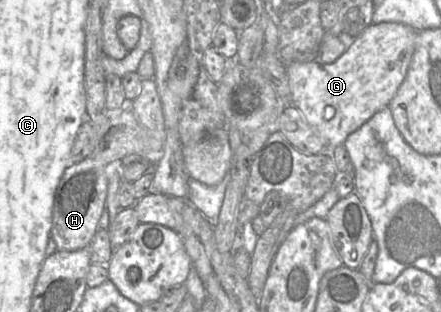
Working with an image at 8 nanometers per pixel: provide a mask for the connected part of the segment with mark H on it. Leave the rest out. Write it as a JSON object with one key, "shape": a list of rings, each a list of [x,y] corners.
{"shape":[[[95,158],[70,165],[63,174],[53,206],[51,237],[58,251],[77,251],[89,248],[106,204],[108,179],[106,165]]]}

